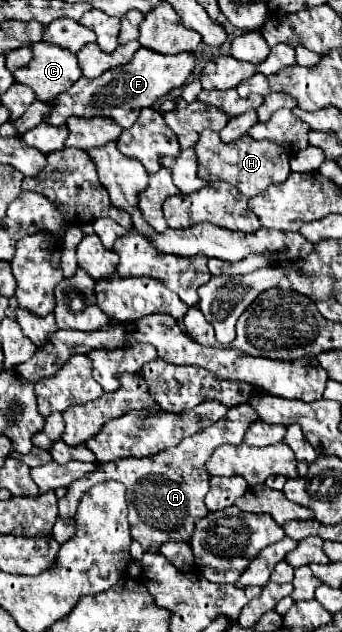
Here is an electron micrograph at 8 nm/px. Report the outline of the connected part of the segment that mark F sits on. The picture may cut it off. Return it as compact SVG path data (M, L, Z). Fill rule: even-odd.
M139 48L137 56L125 68L111 68L97 78L81 78L69 92L57 96L53 100L53 114L45 118L49 124L63 124L69 116L109 116L117 120L123 128L135 124L139 110L153 106L161 96L171 92L173 88L181 88L187 76L195 70L197 58L193 52L181 52L175 56L163 56L149 48Z

